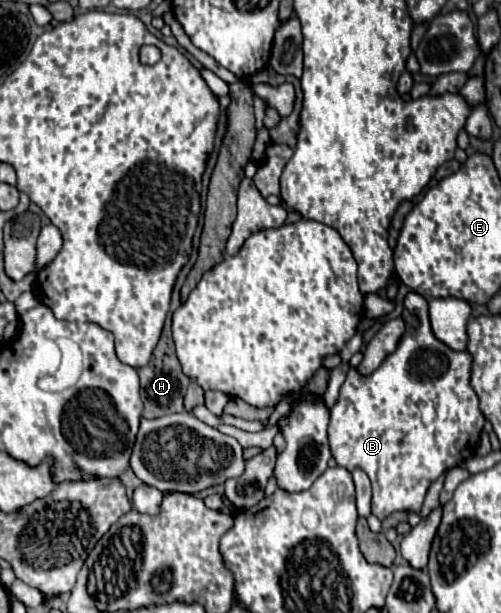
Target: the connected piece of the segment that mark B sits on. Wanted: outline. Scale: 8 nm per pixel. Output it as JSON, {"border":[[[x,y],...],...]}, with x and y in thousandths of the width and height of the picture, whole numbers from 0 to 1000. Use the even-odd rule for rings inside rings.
{"border":[[[828,476],[812,480],[800,515],[808,522],[812,542],[800,551],[792,571],[776,577],[768,591],[737,613],[717,610],[713,600],[697,600],[681,630],[677,656],[665,662],[657,685],[661,744],[693,767],[721,763],[733,770],[745,790],[745,838],[756,848],[768,848],[784,835],[836,835],[860,786],[948,741],[948,728],[968,692],[968,682],[956,669],[956,649],[936,630],[940,581],[932,574],[896,571],[864,548],[852,515],[852,489],[844,483]],[[848,653],[860,653],[872,672],[860,692],[844,692],[840,685],[836,659]]]}

